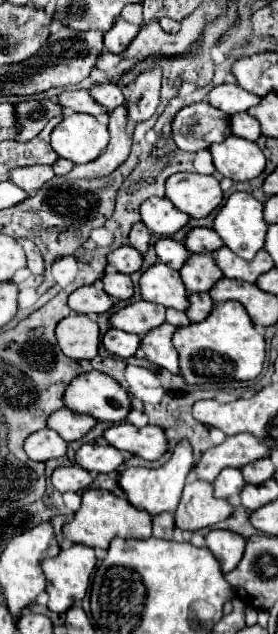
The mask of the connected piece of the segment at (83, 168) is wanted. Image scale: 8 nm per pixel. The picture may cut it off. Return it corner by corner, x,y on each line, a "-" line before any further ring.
118,107
110,113
110,143
106,147
106,151
86,163
86,165
74,165
74,169
66,175
66,179
96,179
96,177
106,177
108,173
112,173
116,167
120,167
130,153
130,145
132,145
132,137
128,131
128,123
126,123
126,107

